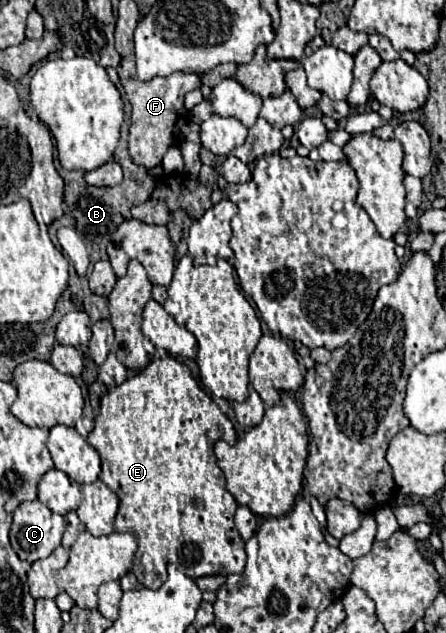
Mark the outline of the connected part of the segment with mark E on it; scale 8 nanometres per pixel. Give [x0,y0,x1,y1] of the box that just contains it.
[87,357,245,589]

